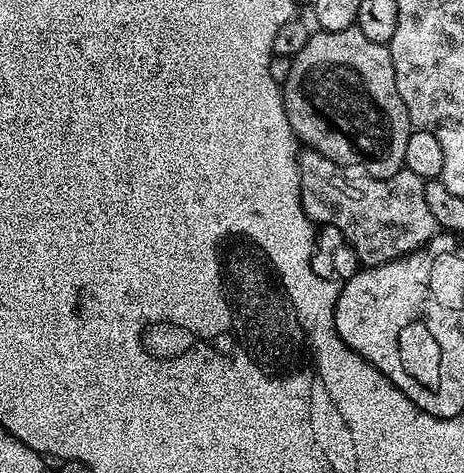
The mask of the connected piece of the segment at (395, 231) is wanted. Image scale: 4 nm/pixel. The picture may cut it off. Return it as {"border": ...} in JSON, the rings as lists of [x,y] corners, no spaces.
{"border":[[[302,150],[297,157],[301,178],[301,204],[314,224],[334,227],[344,237],[355,254],[358,264],[378,267],[418,251],[433,240],[439,228],[435,216],[427,205],[426,180],[415,177],[415,173],[402,169],[386,179],[371,177],[358,167],[341,167],[335,161],[323,157],[318,151]]]}

